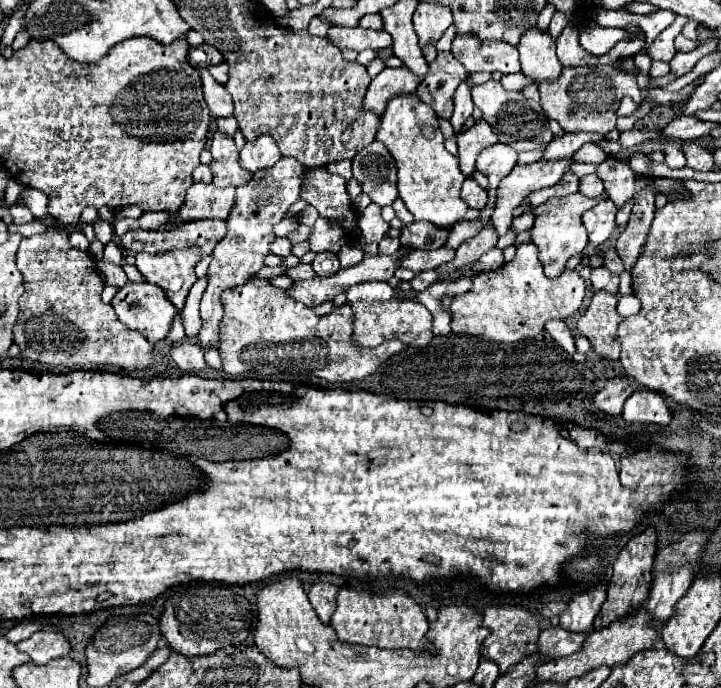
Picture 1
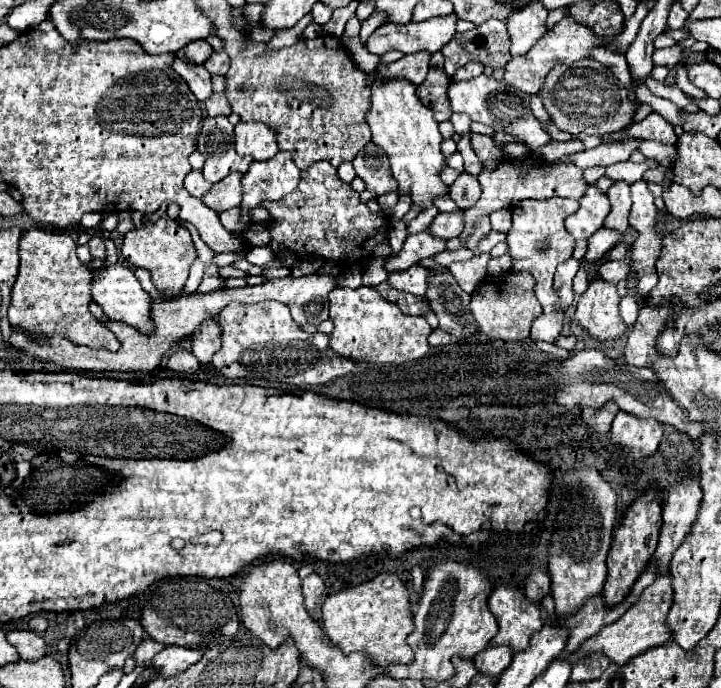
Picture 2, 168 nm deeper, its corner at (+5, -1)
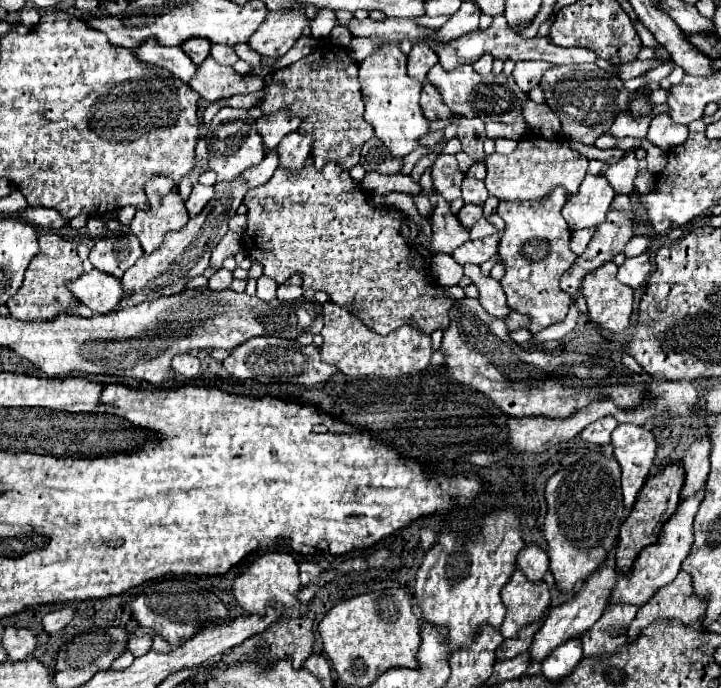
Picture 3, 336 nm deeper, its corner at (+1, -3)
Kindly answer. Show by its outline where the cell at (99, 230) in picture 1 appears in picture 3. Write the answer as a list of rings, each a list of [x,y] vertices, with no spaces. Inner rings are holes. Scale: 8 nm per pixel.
[[[112,233],[96,241],[96,245],[90,249],[88,259],[96,269],[106,271],[114,277],[122,277],[124,271],[140,259],[140,255],[142,249],[132,233],[128,235]]]

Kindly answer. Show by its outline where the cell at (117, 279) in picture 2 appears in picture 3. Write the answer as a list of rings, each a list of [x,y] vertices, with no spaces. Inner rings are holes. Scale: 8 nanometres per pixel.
[[[98,269],[82,273],[76,281],[70,283],[70,291],[94,313],[118,311],[120,303],[126,299],[122,279]]]

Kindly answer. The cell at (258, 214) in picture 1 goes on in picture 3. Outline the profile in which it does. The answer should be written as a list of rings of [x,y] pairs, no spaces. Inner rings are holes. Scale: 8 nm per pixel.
[[[298,131],[290,133],[282,145],[278,145],[278,159],[280,159],[280,169],[300,173],[308,155],[310,155],[310,145],[312,141],[308,137],[302,137]]]

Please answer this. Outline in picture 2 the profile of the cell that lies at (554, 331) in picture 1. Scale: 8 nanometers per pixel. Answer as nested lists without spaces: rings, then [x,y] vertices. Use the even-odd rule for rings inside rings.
[[[546,199],[546,201],[522,201],[512,207],[512,229],[506,233],[506,245],[508,253],[514,259],[512,269],[514,271],[530,271],[536,279],[534,293],[542,305],[542,315],[538,315],[532,323],[532,339],[534,341],[546,341],[554,343],[562,331],[562,319],[564,311],[560,309],[560,299],[552,289],[552,277],[560,263],[572,257],[574,251],[574,237],[566,231],[564,219],[578,209],[578,203],[574,199]]]

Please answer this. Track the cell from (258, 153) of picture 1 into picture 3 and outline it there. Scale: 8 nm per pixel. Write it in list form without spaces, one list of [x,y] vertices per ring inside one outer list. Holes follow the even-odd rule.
[[[282,111],[282,113],[274,113],[272,119],[266,119],[266,117],[256,119],[256,129],[262,137],[264,153],[268,153],[268,151],[276,149],[286,135],[290,135],[292,131],[298,129],[298,119],[294,115]]]

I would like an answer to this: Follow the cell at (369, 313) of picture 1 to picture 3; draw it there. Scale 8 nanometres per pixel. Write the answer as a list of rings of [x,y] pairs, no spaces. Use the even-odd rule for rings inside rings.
[[[332,301],[324,303],[324,329],[322,329],[322,361],[334,363],[342,373],[360,377],[360,375],[382,375],[398,377],[418,373],[430,365],[432,341],[430,335],[422,333],[416,327],[398,327],[388,335],[378,335],[364,325],[348,307],[340,307]]]

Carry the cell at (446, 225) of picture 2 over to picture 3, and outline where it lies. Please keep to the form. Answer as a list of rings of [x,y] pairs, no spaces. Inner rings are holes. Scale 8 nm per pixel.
[[[464,205],[456,217],[464,229],[470,229],[482,217],[482,205]]]

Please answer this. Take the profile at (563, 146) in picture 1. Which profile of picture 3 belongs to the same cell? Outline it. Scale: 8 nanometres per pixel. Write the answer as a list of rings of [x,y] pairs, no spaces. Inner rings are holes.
[[[666,113],[656,115],[650,123],[646,138],[662,151],[668,151],[672,147],[678,147],[686,141],[688,127],[676,124]]]

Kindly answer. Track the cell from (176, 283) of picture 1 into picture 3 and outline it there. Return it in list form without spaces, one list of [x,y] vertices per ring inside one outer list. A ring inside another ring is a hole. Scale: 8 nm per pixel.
[[[156,177],[150,179],[150,183],[146,183],[146,197],[150,201],[150,209],[148,211],[136,211],[134,221],[130,223],[130,231],[138,237],[144,255],[150,255],[152,251],[160,249],[164,237],[172,231],[180,231],[186,227],[188,223],[188,211],[184,207],[182,197],[178,195],[178,191],[174,189],[174,183],[166,177]]]

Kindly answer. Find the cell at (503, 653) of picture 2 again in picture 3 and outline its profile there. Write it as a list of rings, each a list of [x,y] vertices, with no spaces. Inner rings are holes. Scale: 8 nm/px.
[[[540,623],[522,629],[520,639],[506,639],[506,641],[496,649],[496,661],[506,661],[506,659],[512,659],[512,657],[518,657],[518,655],[526,653],[526,651],[530,649],[532,637],[534,637],[534,633],[538,631],[538,627],[540,627]]]

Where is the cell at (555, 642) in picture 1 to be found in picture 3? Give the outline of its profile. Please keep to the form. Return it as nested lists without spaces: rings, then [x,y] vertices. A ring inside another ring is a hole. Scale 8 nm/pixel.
[[[696,493],[694,497],[690,497],[690,501],[682,501],[678,511],[670,517],[670,521],[666,521],[664,529],[662,529],[662,537],[660,541],[656,541],[654,545],[648,545],[646,549],[640,551],[636,563],[634,563],[634,571],[630,575],[620,575],[614,589],[612,589],[612,597],[606,605],[606,609],[612,609],[614,605],[646,605],[654,593],[672,583],[674,577],[678,575],[680,571],[680,565],[682,561],[686,559],[688,555],[688,549],[690,549],[690,541],[692,541],[692,521],[694,521],[694,515],[698,511],[698,505],[702,501],[702,493]]]

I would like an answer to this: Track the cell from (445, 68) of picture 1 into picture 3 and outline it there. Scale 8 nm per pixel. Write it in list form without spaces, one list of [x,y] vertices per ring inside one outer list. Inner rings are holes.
[[[424,83],[422,87],[422,93],[420,93],[420,105],[422,105],[422,111],[426,113],[426,117],[430,121],[434,119],[440,119],[440,121],[446,121],[452,117],[450,109],[446,109],[444,101],[442,101],[442,95],[438,91],[438,87],[434,87],[432,83]]]

